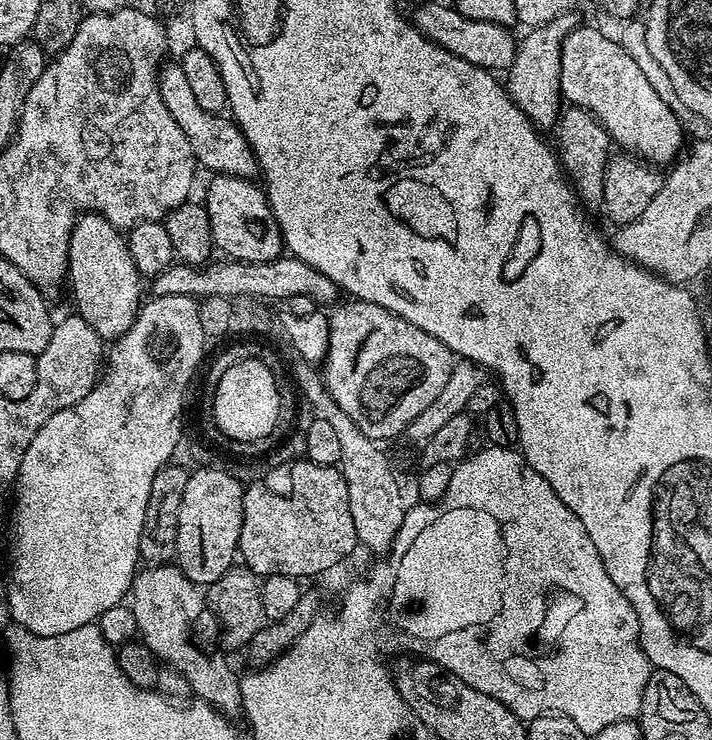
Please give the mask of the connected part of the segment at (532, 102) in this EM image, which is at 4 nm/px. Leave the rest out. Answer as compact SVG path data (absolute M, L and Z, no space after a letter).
M575 15L554 18L554 22L531 29L528 37L521 39L516 48L514 62L507 68L506 87L512 101L531 118L541 130L555 129L562 111L560 71L562 70L562 42L577 27Z

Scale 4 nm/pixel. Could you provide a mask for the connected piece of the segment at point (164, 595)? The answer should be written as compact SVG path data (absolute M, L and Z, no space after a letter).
M175 563L144 566L132 579L130 607L139 639L156 655L161 665L186 678L195 699L203 700L223 716L236 718L241 715L244 706L240 693L241 677L236 676L223 656L225 653L218 643L218 621L201 585L190 582Z

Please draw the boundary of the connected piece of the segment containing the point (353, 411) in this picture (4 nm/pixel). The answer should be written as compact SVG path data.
M355 298L347 302L337 303L328 316L330 338L328 355L322 361L322 381L362 434L384 442L399 432L407 433L410 422L442 394L454 353L434 334L426 334L382 306Z

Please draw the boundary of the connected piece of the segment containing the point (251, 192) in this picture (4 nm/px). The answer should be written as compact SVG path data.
M219 174L211 177L212 181L206 185L206 207L208 209L212 243L220 248L225 257L230 260L245 260L248 264L270 262L285 251L284 237L280 234L280 227L268 205L268 197L263 187L258 186L255 179L247 180L237 176L222 176Z

